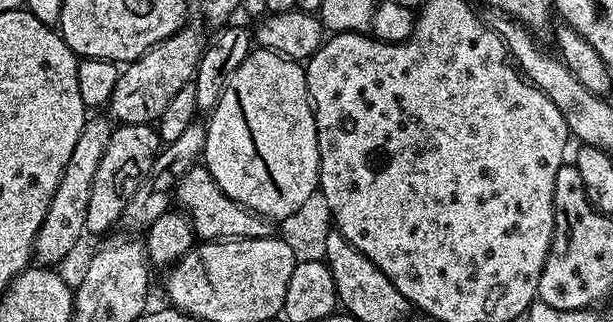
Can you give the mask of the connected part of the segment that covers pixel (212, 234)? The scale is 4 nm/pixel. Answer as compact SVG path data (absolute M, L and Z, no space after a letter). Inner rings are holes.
M204 164L192 166L181 177L175 191L175 202L184 213L189 215L193 233L201 242L219 242L230 238L263 240L274 237L274 223L270 219L261 217L260 214L254 214L246 206L239 205L225 195L219 184L215 184L215 176L211 176L211 172Z

